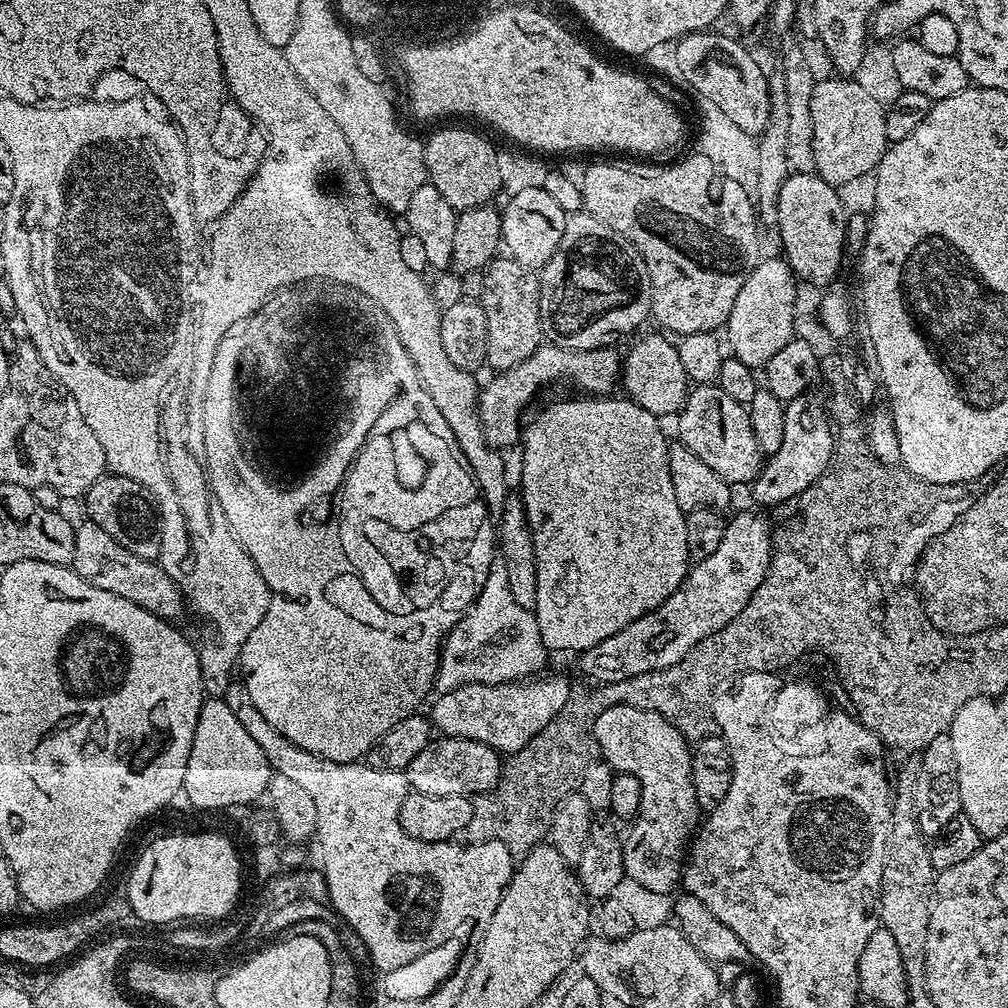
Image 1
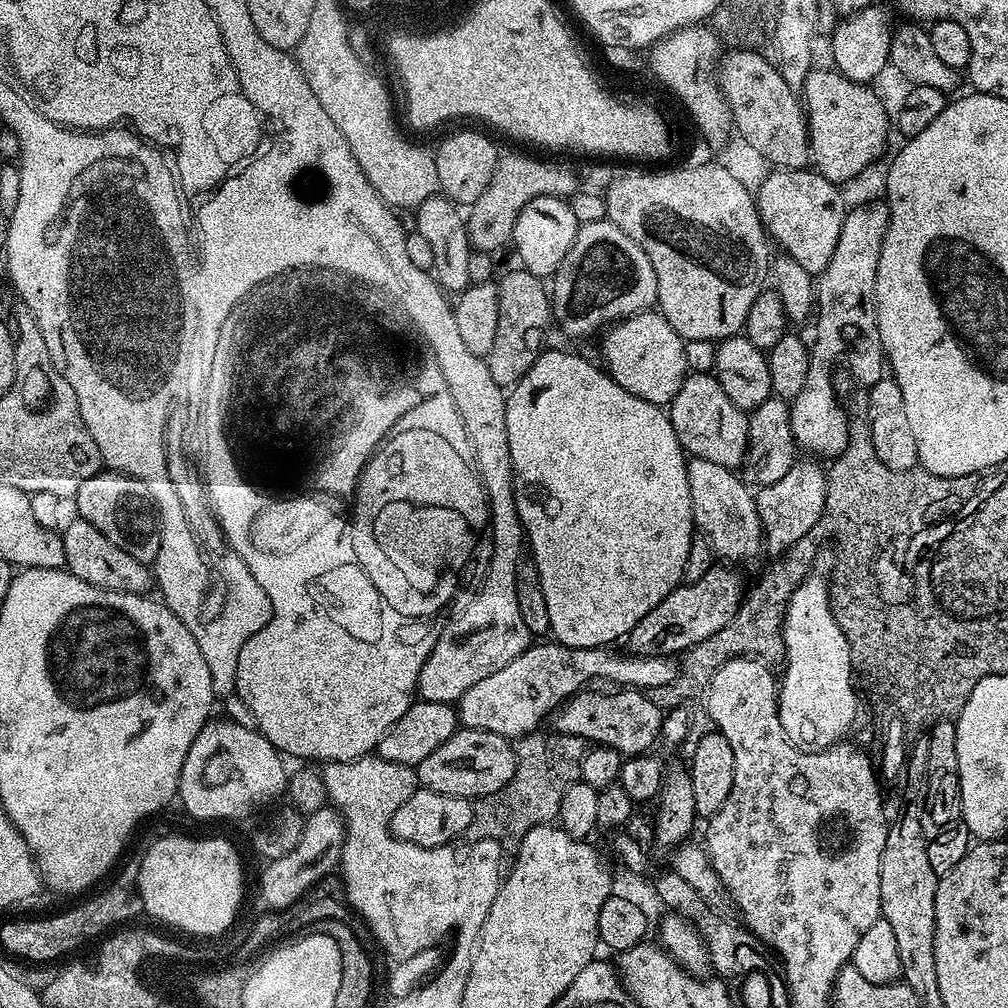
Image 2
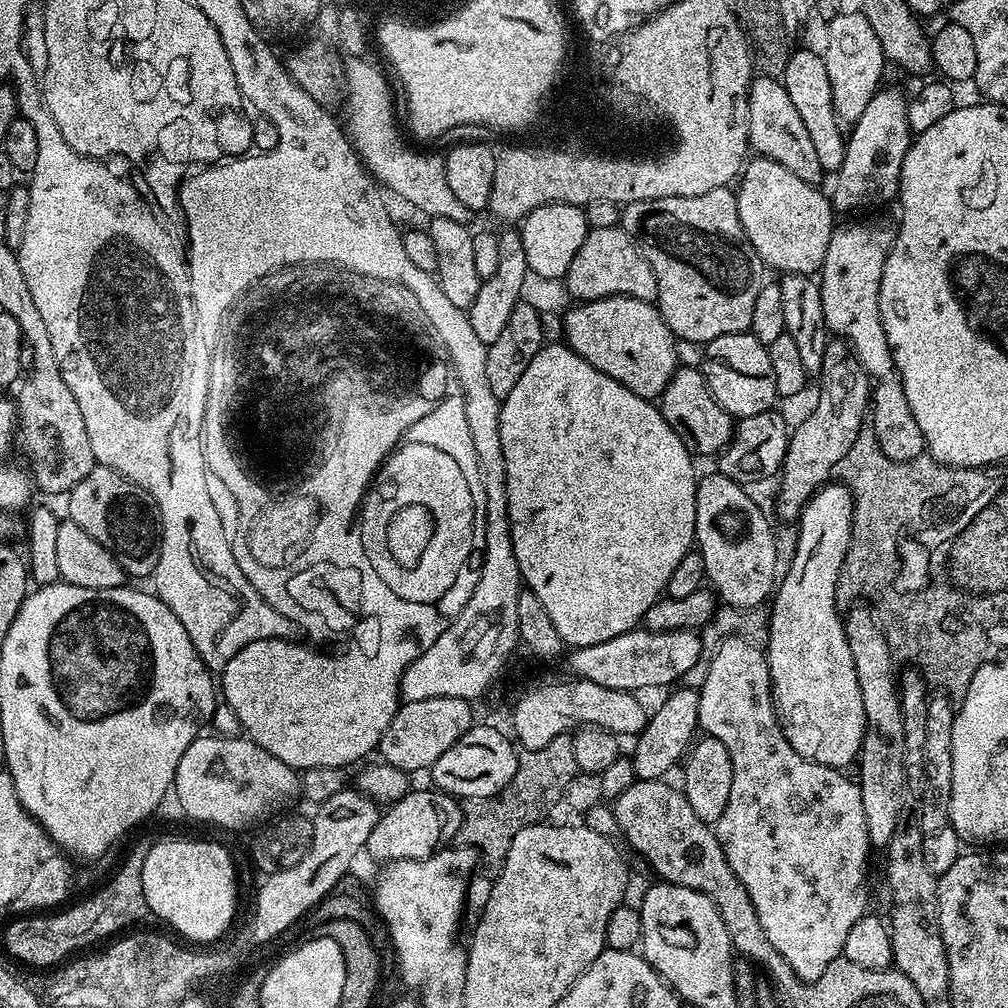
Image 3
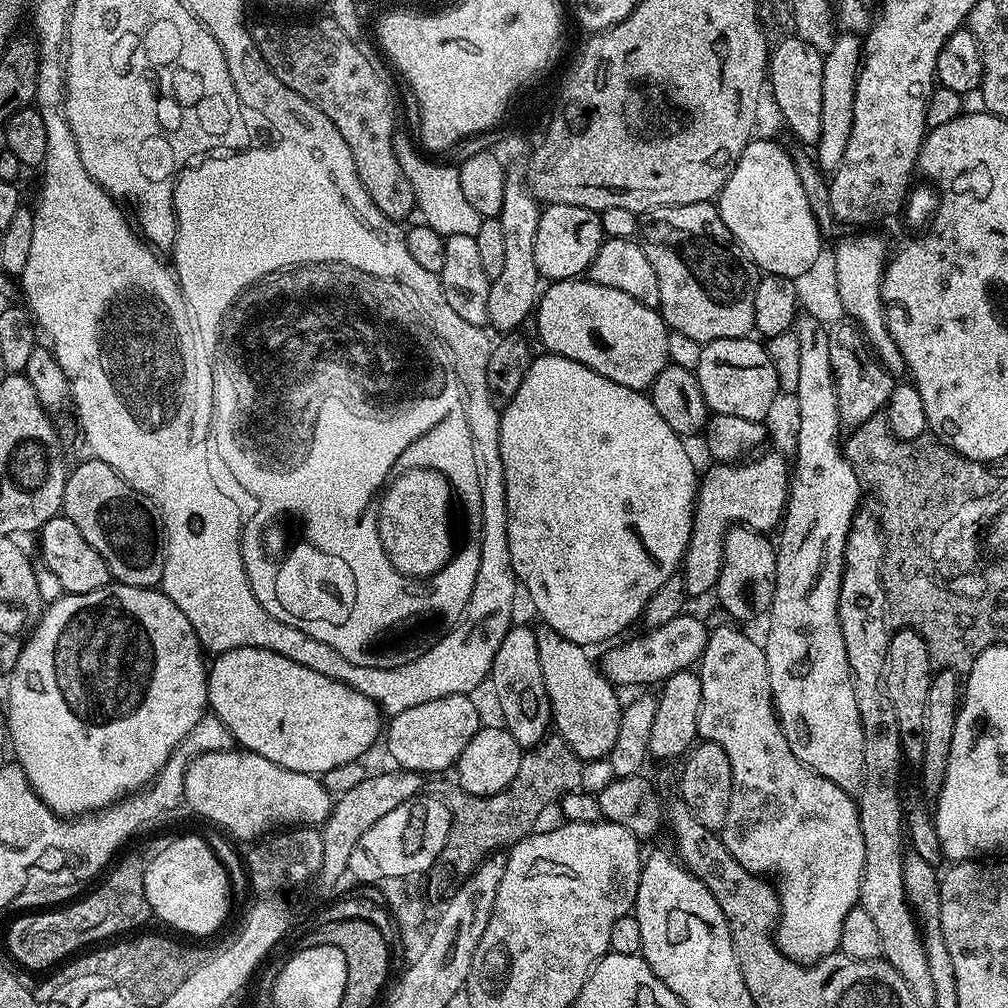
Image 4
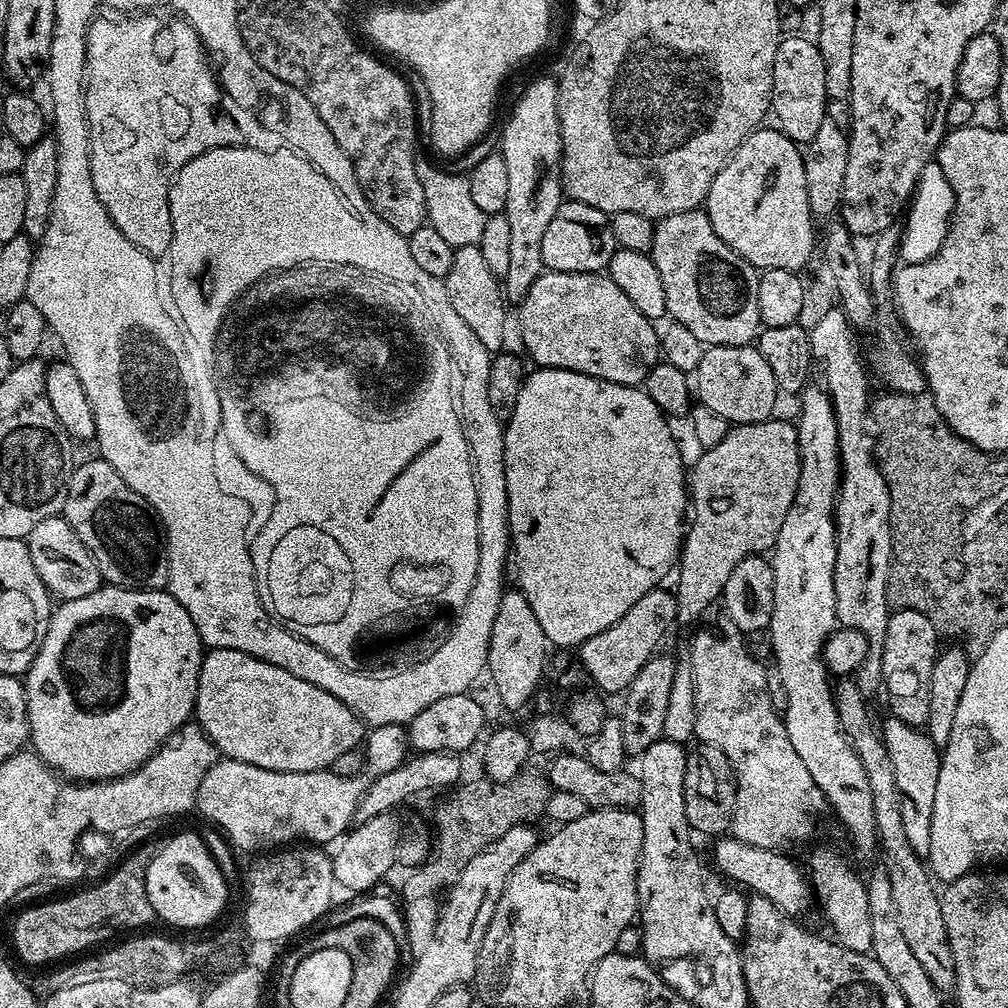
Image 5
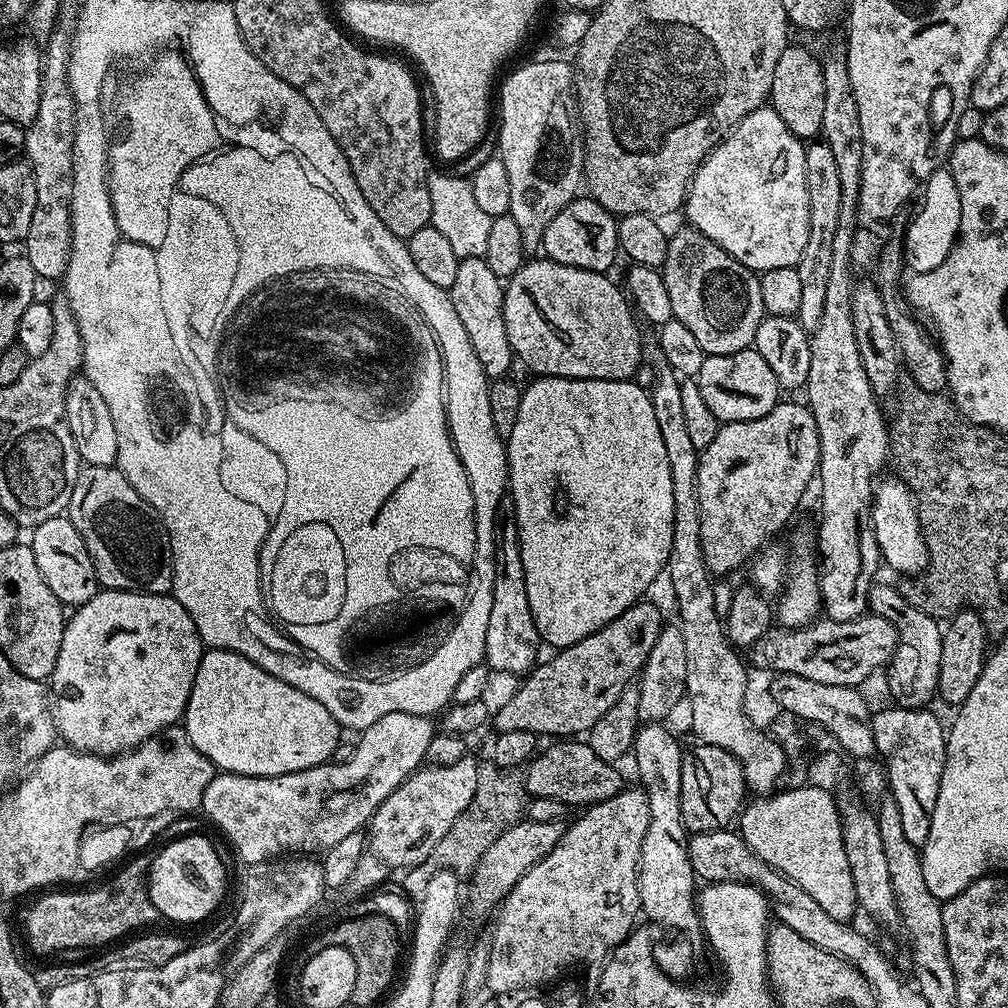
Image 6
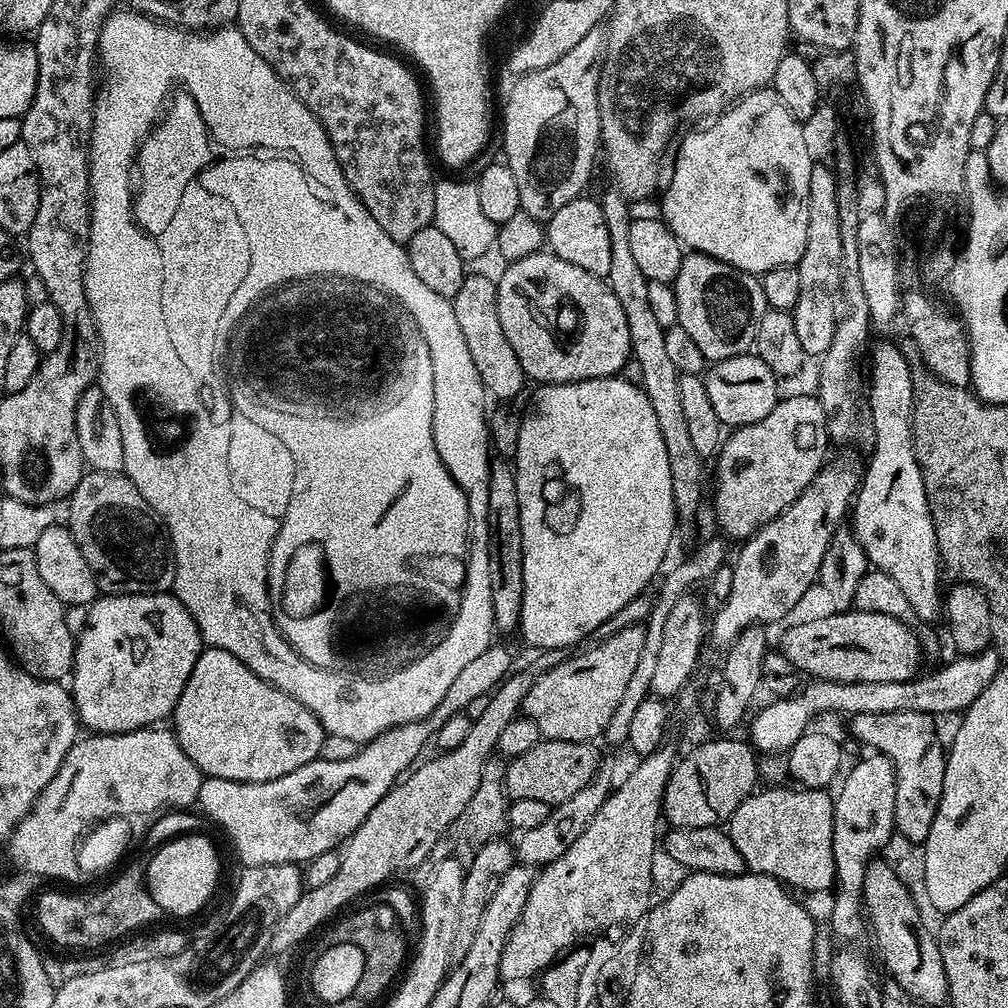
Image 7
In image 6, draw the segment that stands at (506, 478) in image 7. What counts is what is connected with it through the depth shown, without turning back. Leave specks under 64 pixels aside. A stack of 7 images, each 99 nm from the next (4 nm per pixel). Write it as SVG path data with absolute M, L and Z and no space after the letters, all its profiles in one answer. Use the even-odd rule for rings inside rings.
M505 494L494 514L494 594L490 602L490 623L486 625L484 660L493 673L524 674L537 663L542 641L534 626L530 598L526 598L526 570L522 570L522 550L511 495Z

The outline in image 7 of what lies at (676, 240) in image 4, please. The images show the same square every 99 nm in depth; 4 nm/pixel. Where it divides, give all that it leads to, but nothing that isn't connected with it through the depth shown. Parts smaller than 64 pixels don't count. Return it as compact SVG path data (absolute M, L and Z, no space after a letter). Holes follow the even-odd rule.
M689 251L674 282L678 302L678 324L694 338L705 361L715 362L743 356L756 343L758 322L769 309L759 279L751 272L732 268L718 258Z

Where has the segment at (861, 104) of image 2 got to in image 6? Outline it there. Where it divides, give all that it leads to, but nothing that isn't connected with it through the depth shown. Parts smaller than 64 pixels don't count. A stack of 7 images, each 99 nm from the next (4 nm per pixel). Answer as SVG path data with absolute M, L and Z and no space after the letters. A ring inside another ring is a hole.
M789 46L782 50L782 58L778 58L778 66L774 70L770 107L799 140L808 142L820 136L825 99L826 82L821 57L816 57L808 48Z

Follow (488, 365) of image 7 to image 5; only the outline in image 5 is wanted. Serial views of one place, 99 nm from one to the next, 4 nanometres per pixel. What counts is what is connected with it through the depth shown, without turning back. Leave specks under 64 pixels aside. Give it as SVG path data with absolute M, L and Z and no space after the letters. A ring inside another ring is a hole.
M479 244L462 246L453 251L450 274L446 274L443 281L455 312L466 321L470 330L474 330L474 334L488 352L499 353L505 347L504 327L508 324L508 312L504 309L506 297L502 291L501 277L495 276L488 269Z

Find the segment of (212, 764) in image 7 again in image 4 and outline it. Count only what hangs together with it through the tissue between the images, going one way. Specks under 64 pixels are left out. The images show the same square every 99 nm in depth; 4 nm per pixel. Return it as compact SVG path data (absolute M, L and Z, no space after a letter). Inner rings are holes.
M261 648L230 650L219 653L213 660L216 661L213 664L211 661L208 668L208 707L218 718L222 718L222 722L226 722L226 730L230 730L233 741L243 751L262 754L262 758L266 758L278 766L286 766L286 770L322 774L326 770L334 770L334 766L342 766L346 762L354 762L364 758L364 755L371 750L372 743L379 736L381 739L382 720L380 724L380 719L382 719L382 713L380 707L369 696L354 690L349 684L342 684L338 680L326 678L326 674L318 674L317 671L310 670L310 666L298 666L298 662L290 662L290 658L286 658L282 654L274 654L270 650L262 650Z

